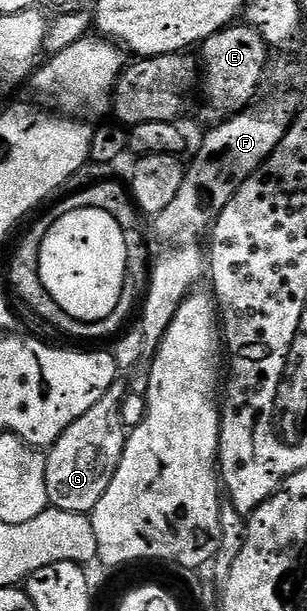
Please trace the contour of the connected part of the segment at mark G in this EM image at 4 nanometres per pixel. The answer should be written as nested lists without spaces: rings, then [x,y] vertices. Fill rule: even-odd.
[[[115,379],[108,392],[84,416],[72,420],[72,424],[68,424],[54,445],[49,447],[45,455],[46,480],[48,500],[53,509],[89,516],[96,504],[100,504],[100,496],[108,492],[108,484],[112,484],[112,476],[116,476],[128,437],[122,404],[130,390],[122,381]]]

